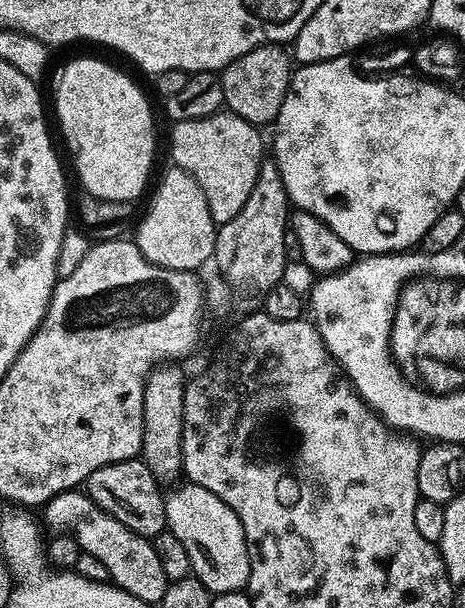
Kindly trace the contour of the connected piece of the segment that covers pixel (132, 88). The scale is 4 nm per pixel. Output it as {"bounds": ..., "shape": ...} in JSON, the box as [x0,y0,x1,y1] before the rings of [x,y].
{"bounds":[56,56,156,201],"shape":[[[84,56],[70,61],[60,72],[60,81],[56,84],[56,116],[60,119],[60,132],[72,151],[72,164],[83,191],[103,200],[139,201],[156,156],[156,128],[152,125],[152,108],[143,90],[114,65]]]}

